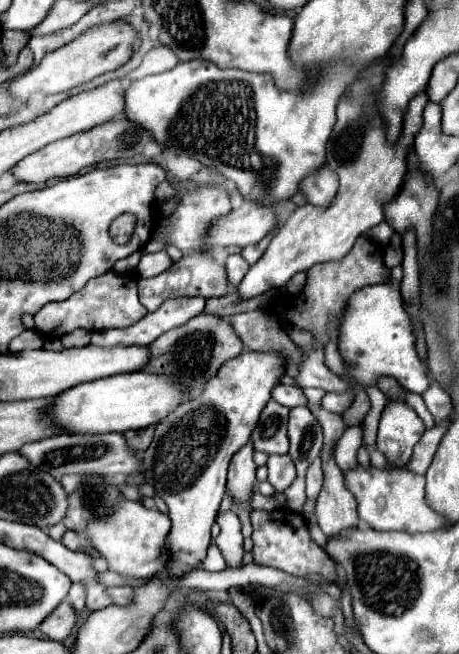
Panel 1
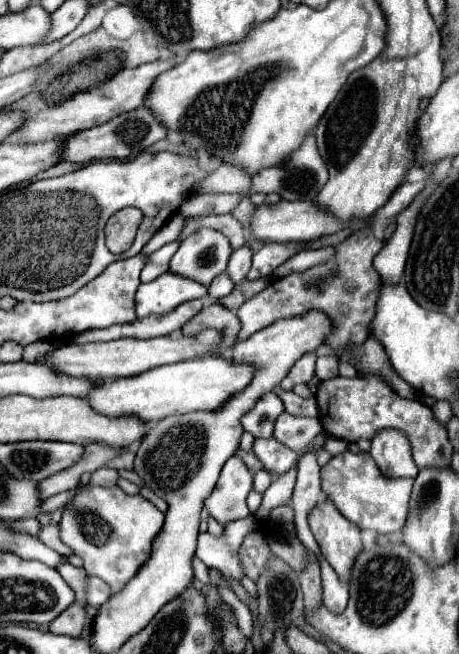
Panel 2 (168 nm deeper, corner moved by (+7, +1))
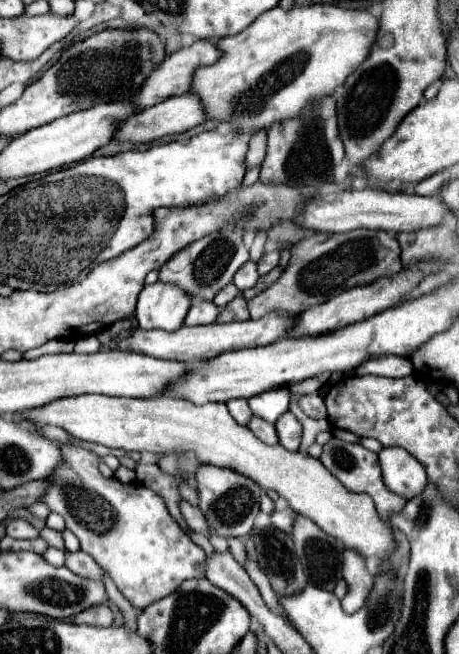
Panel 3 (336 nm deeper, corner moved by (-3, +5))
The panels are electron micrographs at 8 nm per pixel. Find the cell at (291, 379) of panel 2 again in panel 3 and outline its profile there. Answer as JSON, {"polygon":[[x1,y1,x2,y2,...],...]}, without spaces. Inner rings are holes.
{"polygon":[[320,373,316,377,308,377,304,381,298,381,298,383,290,383,288,389,292,391,292,395,304,395,304,393,318,393,320,387,330,379,330,373]]}

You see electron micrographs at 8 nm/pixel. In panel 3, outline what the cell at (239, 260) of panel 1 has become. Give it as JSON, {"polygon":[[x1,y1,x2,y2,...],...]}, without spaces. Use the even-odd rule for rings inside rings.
{"polygon":[[228,283,226,287,222,287,222,291,218,291,218,295,214,297,214,303,216,303,218,307,224,307,224,305,230,303,238,293,240,293,238,287,234,287,232,283]]}

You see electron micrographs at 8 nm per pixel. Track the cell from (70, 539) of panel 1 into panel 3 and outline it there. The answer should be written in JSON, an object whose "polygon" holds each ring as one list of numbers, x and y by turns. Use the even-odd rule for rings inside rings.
{"polygon":[[44,527,44,529,40,531,40,537,42,537,42,539,46,539,46,541,50,543,50,547,64,549,64,539,62,539,62,533,58,533,58,531,54,531,54,529]]}

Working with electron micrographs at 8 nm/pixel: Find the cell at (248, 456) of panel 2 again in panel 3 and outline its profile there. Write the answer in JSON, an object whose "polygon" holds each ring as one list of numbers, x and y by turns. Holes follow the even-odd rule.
{"polygon":[[78,395,58,399,34,411,14,413,12,421,30,423,36,429,54,425,70,433,74,439,124,449,126,453,150,451,160,455,172,451,194,451,202,463,230,467,254,479,262,489,274,489,296,513,306,515,336,541,360,551,364,557,374,555,384,559,394,549,390,525,378,517,368,495,346,491,340,481,334,479,330,471,326,471,326,467,322,467,322,463,310,455,258,441,248,427,234,423,228,407,222,403,206,403,198,407,190,401,172,399,166,395,148,399]]}

